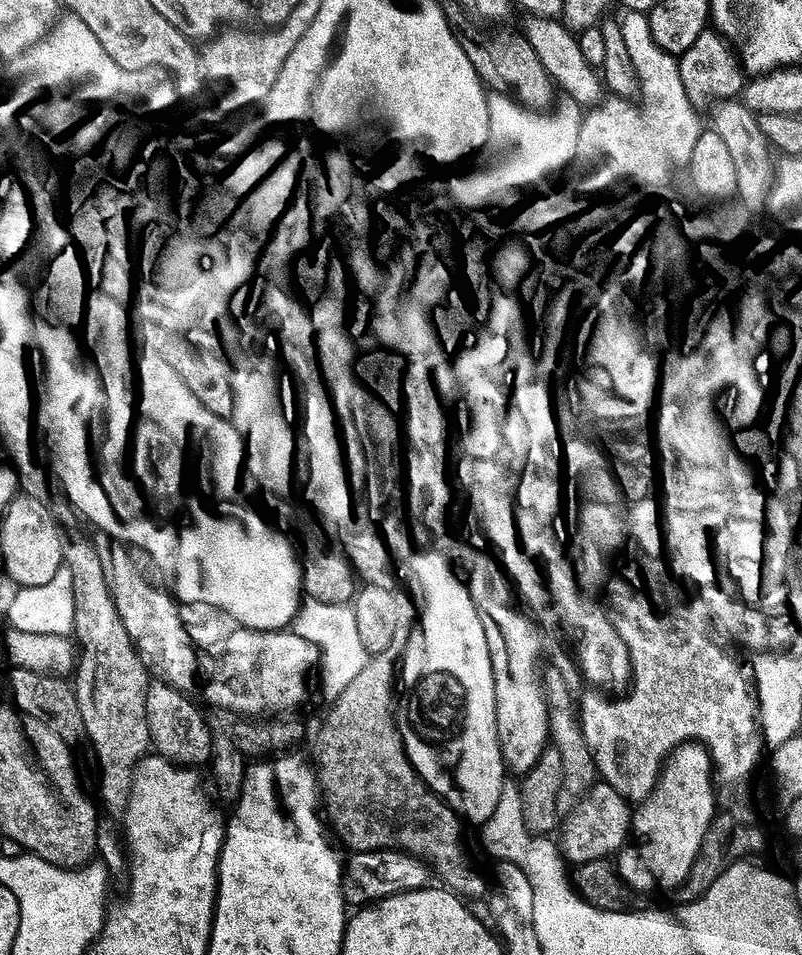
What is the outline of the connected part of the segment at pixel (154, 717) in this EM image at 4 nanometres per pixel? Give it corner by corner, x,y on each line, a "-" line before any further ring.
153,683
148,689
148,725
152,731
152,743
159,755
171,760
173,764
195,769
200,766
196,764
207,765
211,761
214,731
190,697
168,683

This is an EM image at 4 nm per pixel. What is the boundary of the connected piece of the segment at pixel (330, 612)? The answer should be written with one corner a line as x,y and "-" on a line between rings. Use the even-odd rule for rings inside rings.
312,604
309,608
307,605
301,622
299,636
318,646
323,656
325,690
333,694
345,692
354,682
354,678
362,674
370,659
370,653
364,648
362,634
359,633
355,611
344,604

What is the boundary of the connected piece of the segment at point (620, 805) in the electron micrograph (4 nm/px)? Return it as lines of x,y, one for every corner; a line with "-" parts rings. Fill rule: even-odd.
600,782
577,804
580,805
569,816
567,813
566,823
562,828
563,855
576,866
615,857
629,843
630,833
633,831
634,812
629,801
624,800
622,794
618,794
618,790
614,790
609,784

